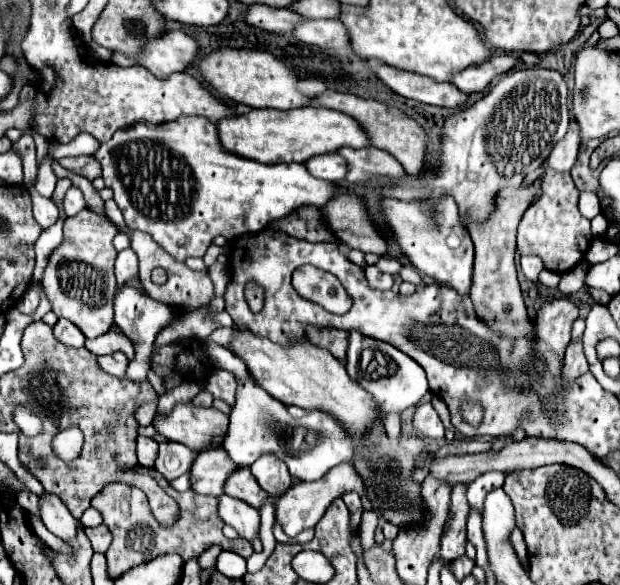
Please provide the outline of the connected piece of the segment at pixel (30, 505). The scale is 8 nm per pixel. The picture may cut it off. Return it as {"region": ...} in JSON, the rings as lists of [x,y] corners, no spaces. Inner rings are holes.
{"region":[[[22,491],[16,496],[17,502],[30,514],[40,516],[39,497],[30,491]]]}

